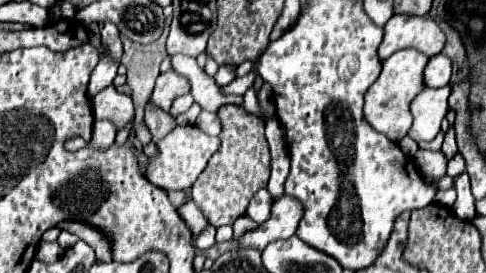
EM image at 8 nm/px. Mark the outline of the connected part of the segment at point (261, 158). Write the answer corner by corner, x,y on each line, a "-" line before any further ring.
223,105
219,107
217,117
221,121
221,145
191,187
195,205
203,211
213,227
233,225
237,217
245,215
251,197
267,185
271,169
271,155
265,139
265,121
261,117
243,111
241,105

